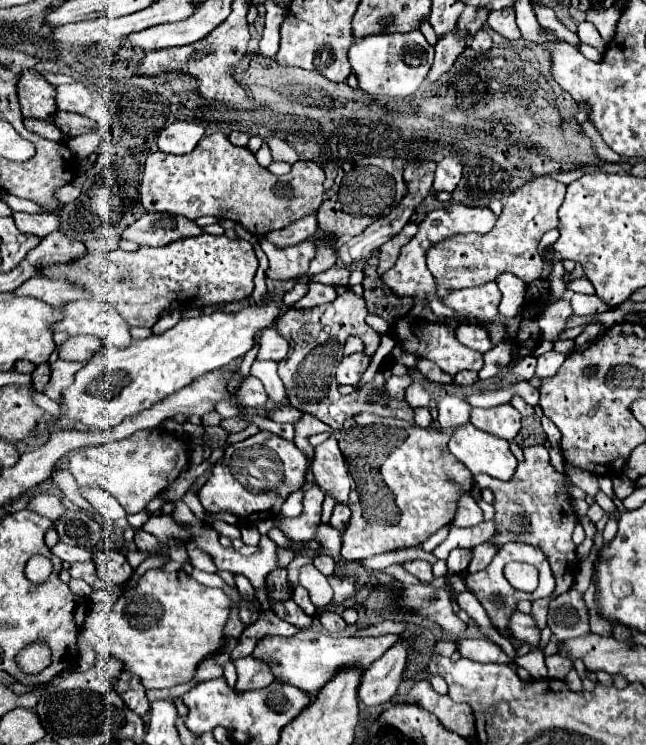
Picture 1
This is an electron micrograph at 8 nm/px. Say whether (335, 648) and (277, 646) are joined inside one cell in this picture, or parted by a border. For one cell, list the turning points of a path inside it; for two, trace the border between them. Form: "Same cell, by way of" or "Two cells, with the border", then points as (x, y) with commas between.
Same cell, by way of (306, 650)

